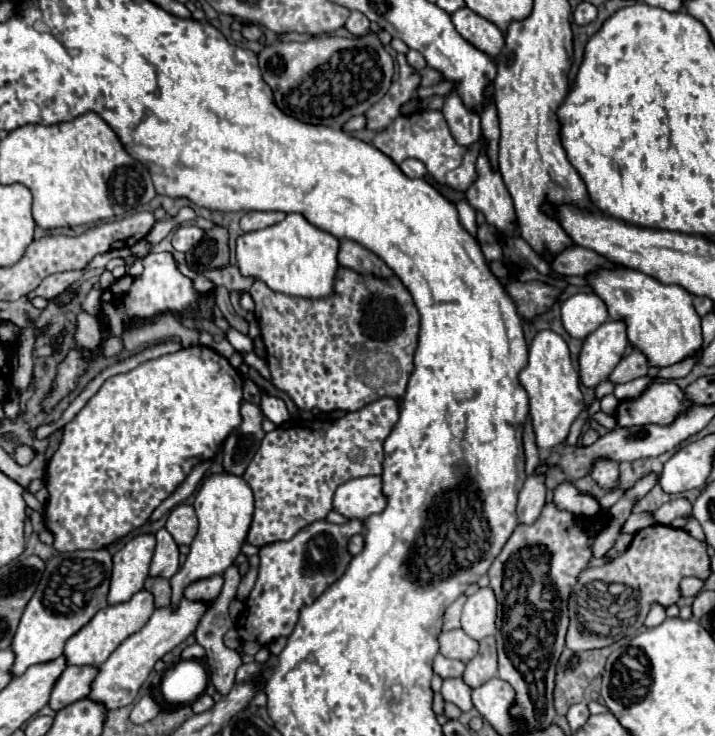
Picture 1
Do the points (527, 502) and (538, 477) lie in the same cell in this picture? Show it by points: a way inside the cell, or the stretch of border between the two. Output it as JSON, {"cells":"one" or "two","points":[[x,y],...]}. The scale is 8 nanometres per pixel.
{"cells":"one","points":[[533,491]]}

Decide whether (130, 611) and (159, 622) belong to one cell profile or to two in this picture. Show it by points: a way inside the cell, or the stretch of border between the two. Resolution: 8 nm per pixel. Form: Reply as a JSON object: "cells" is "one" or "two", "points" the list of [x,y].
{"cells":"two","points":[[98,668],[130,635],[138,633],[146,625],[155,608]]}

